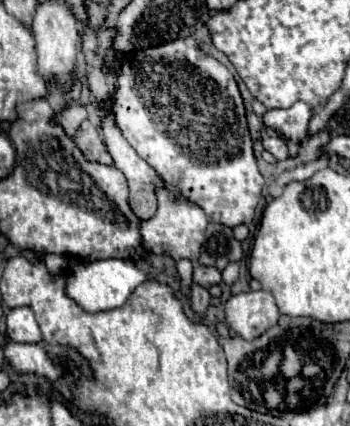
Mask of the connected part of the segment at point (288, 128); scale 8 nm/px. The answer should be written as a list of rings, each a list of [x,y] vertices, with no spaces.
[[[298,101],[290,109],[268,109],[262,115],[262,123],[274,129],[284,139],[294,143],[302,143],[308,137],[308,121],[312,117],[312,109]]]

